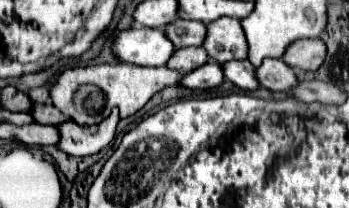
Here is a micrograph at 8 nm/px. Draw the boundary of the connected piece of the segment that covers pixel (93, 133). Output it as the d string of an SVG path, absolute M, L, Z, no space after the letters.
M112 110L112 114L104 118L100 124L92 124L92 126L64 122L64 126L60 126L60 134L64 134L64 138L60 138L58 148L70 156L98 154L114 140L118 122L120 122L120 116L116 114L116 110Z

